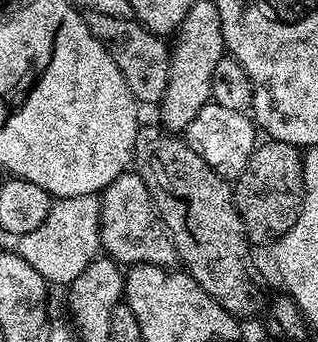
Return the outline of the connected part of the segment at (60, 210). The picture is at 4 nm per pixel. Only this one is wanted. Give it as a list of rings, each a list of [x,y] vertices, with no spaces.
[[[95,195],[57,199],[40,228],[16,239],[16,252],[44,276],[47,283],[69,284],[100,254],[100,202]]]

